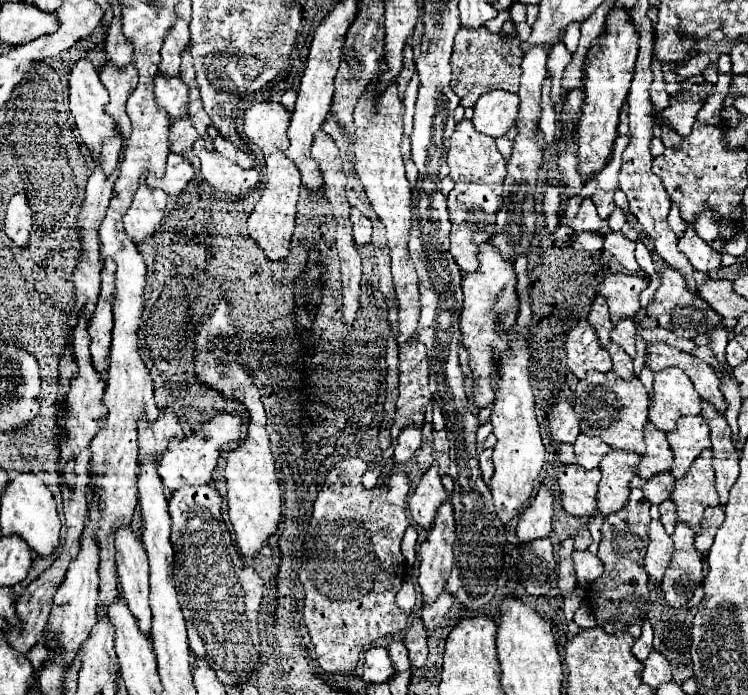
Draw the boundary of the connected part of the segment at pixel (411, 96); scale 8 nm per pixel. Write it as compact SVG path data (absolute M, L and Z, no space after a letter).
M415 72L412 79L408 83L403 101L405 107L403 116L404 134L408 137L412 134L413 131L413 117L415 113L418 88L420 85L420 80L418 78L418 73Z

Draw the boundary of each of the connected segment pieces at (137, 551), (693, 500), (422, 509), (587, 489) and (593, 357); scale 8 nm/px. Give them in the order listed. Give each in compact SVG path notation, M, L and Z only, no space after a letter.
M122 527L116 533L116 565L122 585L122 597L130 613L136 617L140 633L150 637L152 611L148 601L148 559L142 541L136 539L134 527Z
M704 449L688 467L688 473L682 479L676 479L670 501L676 505L678 521L688 523L692 531L700 533L700 519L704 509L718 505L710 449Z
M434 463L424 475L420 485L414 489L414 493L408 499L408 509L412 519L422 527L430 529L432 521L436 519L438 507L450 497L450 493L444 489L440 475L438 475L438 465Z
M560 465L558 485L562 507L576 517L590 517L596 509L596 487L600 483L600 471L584 471L580 465Z
M586 319L580 321L574 329L570 329L566 343L564 343L564 355L566 355L568 369L578 379L584 379L588 369L596 369L602 373L612 371L610 355L596 341L596 333Z

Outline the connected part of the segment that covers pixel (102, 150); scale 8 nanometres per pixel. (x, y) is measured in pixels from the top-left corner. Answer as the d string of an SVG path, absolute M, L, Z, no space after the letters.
M80 59L70 73L70 111L76 119L76 127L86 143L86 147L92 153L92 159L102 167L104 175L112 175L116 171L118 159L120 159L120 149L122 149L122 137L118 131L116 121L104 113L104 105L108 103L108 91L100 83L98 71L88 59Z

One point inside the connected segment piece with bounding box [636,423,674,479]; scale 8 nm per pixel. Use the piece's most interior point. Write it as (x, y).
(658, 457)

